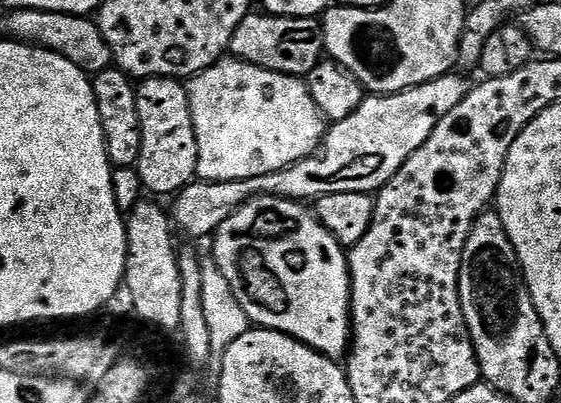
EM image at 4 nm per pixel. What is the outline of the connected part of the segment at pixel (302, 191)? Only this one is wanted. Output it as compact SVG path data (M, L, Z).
M450 72L431 80L427 84L419 84L415 88L407 88L398 94L369 94L343 120L332 123L326 129L325 136L320 146L313 153L303 160L299 160L293 166L288 166L275 172L267 172L267 176L255 176L247 180L223 180L222 182L203 182L194 180L183 187L172 199L173 210L171 209L171 222L178 235L186 234L189 238L205 238L216 234L217 230L237 211L243 204L247 204L253 198L261 196L275 196L276 198L289 198L293 202L304 203L305 198L316 200L331 192L363 192L373 194L387 185L391 176L399 172L404 162L418 150L435 132L439 120L451 112L460 102L467 97L471 89L471 82L468 82L466 75L461 72Z

